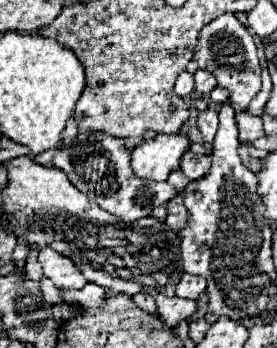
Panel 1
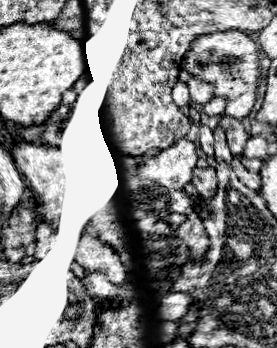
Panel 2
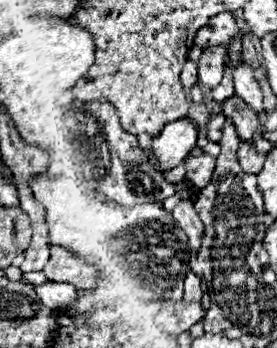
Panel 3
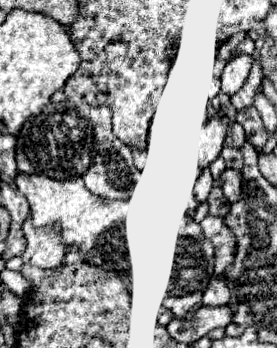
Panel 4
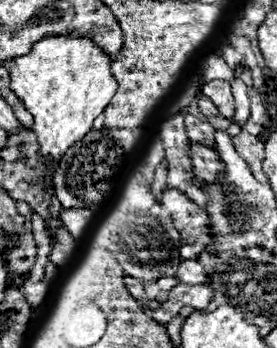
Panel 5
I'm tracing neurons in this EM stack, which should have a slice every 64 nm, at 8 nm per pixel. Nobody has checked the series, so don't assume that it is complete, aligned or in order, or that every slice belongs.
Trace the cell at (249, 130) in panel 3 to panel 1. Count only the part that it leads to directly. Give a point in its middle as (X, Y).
(251, 127)

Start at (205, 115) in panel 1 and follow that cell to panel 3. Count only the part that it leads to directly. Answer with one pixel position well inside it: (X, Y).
(215, 127)

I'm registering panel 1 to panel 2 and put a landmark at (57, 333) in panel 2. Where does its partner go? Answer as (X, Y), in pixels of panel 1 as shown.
(7, 332)

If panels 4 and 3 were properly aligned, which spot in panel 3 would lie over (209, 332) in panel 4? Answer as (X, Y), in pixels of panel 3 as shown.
(191, 329)

